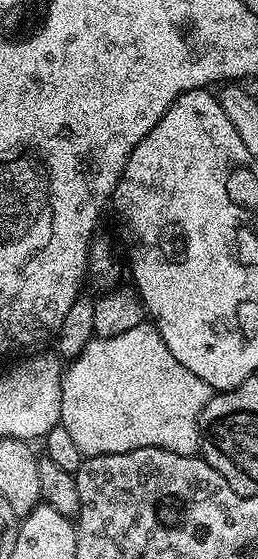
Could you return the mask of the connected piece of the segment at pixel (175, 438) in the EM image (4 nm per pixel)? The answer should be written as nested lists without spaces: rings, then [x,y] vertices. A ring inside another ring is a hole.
[[[144,322],[136,325],[136,329],[128,329],[128,333],[116,333],[116,337],[104,337],[103,339],[95,337],[91,339],[90,344],[84,349],[84,353],[80,353],[80,357],[73,360],[65,368],[62,377],[62,422],[60,425],[64,429],[68,429],[72,441],[76,441],[76,445],[80,445],[82,454],[86,457],[128,453],[132,449],[144,449],[145,447],[159,447],[160,449],[168,449],[172,453],[193,455],[200,447],[198,418],[204,409],[204,405],[208,405],[211,394],[210,386],[207,383],[200,381],[200,377],[196,377],[196,373],[188,373],[188,369],[184,369],[184,365],[180,365],[180,361],[176,361],[176,357],[172,357],[172,349],[168,349],[168,345],[164,345],[164,337],[160,337],[158,328],[149,322]]]

